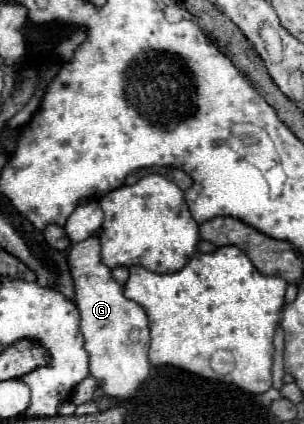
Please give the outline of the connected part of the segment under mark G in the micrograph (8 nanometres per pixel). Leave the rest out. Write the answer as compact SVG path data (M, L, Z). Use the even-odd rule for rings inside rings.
M89 236L83 242L77 242L69 250L69 268L71 276L75 282L75 304L79 306L81 312L81 330L85 334L85 348L89 350L91 356L91 376L97 380L99 388L103 390L105 396L115 398L115 400L129 400L137 394L139 386L147 380L149 376L149 360L147 360L147 350L149 350L149 326L147 326L147 316L143 308L123 296L123 288L113 280L111 270L101 262L99 256L99 238Z

